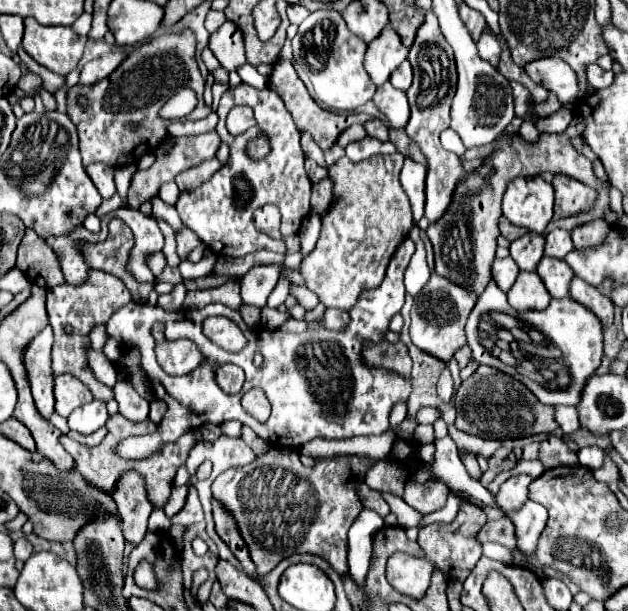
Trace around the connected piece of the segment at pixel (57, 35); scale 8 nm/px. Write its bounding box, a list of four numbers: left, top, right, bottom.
[23,17,87,75]

